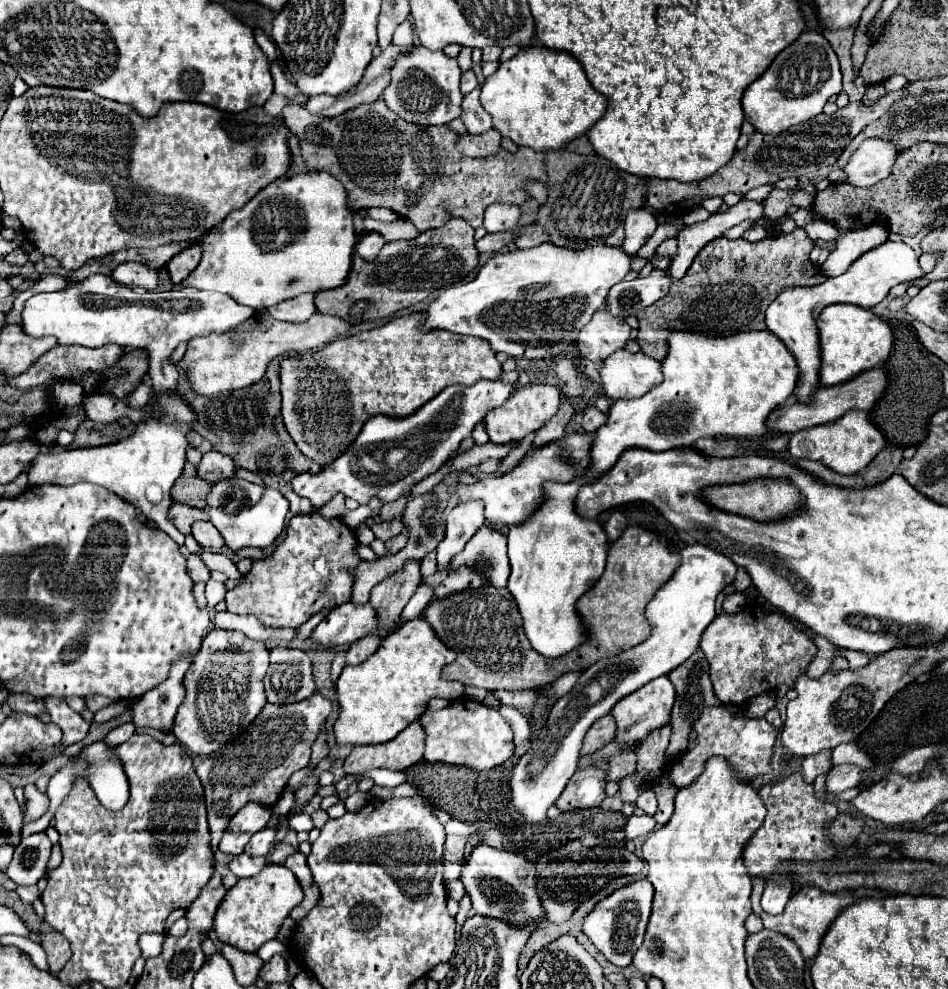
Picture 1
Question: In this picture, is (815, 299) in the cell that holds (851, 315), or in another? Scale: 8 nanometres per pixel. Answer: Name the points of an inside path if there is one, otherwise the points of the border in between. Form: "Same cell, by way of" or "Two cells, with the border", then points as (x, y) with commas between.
Two cells, with the border (822, 386), (819, 377), (822, 360), (817, 322), (823, 308), (833, 304), (845, 303), (871, 309)

